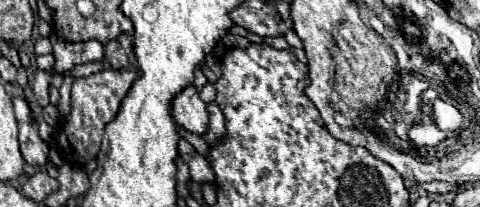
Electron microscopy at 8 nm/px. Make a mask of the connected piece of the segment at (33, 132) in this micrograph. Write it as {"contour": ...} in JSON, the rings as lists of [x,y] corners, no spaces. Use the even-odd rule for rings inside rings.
{"contour":[[[20,122],[20,150],[28,164],[46,166],[48,164],[48,144],[38,136],[38,128],[34,124]]]}

